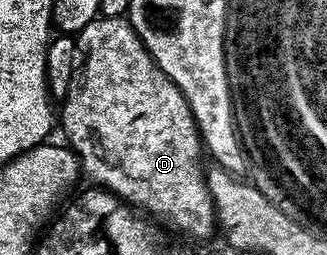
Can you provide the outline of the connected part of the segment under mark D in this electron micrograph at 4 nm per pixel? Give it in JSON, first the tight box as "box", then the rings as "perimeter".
{"box":[59,17,217,239],"perimeter":[[[98,17],[92,19],[82,31],[76,32],[76,51],[74,53],[75,66],[73,76],[69,82],[69,92],[65,95],[63,106],[59,111],[59,127],[65,130],[64,142],[73,148],[77,160],[81,162],[84,178],[100,185],[106,191],[121,198],[121,202],[152,217],[158,224],[166,228],[174,227],[181,235],[189,239],[205,239],[217,227],[217,211],[213,207],[213,198],[209,192],[206,168],[201,168],[201,155],[203,157],[203,144],[201,134],[197,129],[196,119],[188,105],[183,93],[167,77],[167,73],[156,64],[148,53],[148,49],[141,43],[140,37],[133,31],[132,25],[121,17]]]}

